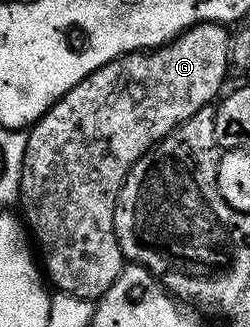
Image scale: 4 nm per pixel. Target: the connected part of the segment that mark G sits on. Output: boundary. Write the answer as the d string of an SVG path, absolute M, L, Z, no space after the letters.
M199 22L196 26L190 26L184 34L177 35L172 42L158 46L156 50L137 50L133 54L122 54L120 58L114 58L109 64L97 68L89 76L85 76L85 80L81 80L76 86L69 88L69 92L65 92L65 96L61 96L61 100L52 104L48 108L47 114L41 116L39 121L26 131L27 143L25 144L21 184L17 198L20 203L23 201L21 218L30 237L34 239L37 246L37 241L39 241L38 249L41 251L42 269L45 271L50 285L56 291L72 294L78 298L98 300L103 297L104 292L113 284L113 280L117 280L117 276L123 271L125 259L119 242L115 239L115 201L127 178L127 171L137 160L141 160L141 156L145 156L145 152L149 152L162 138L169 136L169 132L173 132L181 124L185 124L185 120L189 120L189 116L193 116L193 112L201 112L201 108L212 105L220 97L221 91L224 89L223 81L226 80L227 74L229 75L231 64L229 52L231 51L232 35L229 30L227 34L227 30L226 25L217 22Z

